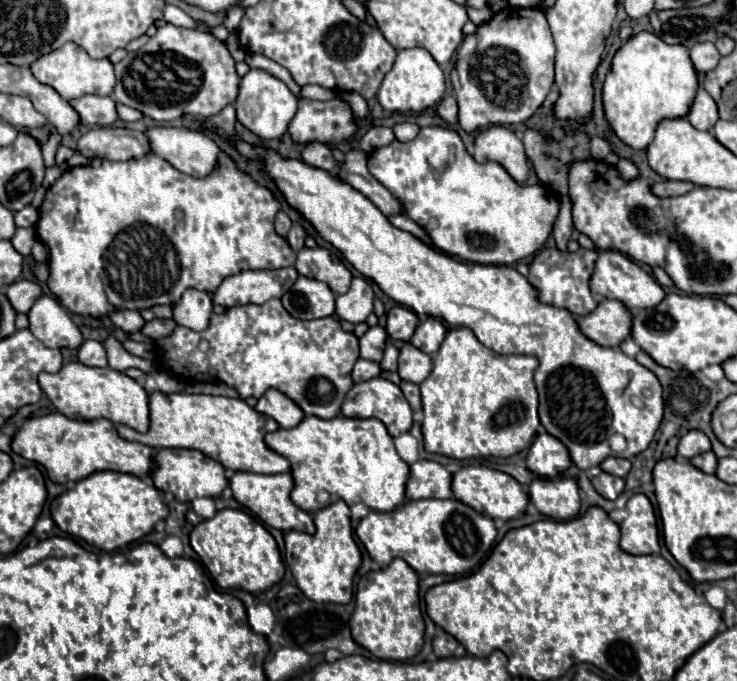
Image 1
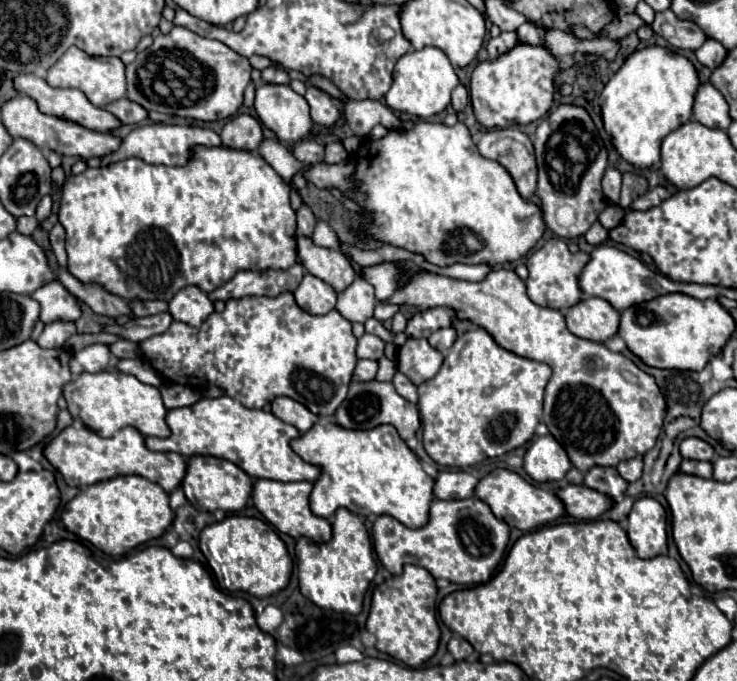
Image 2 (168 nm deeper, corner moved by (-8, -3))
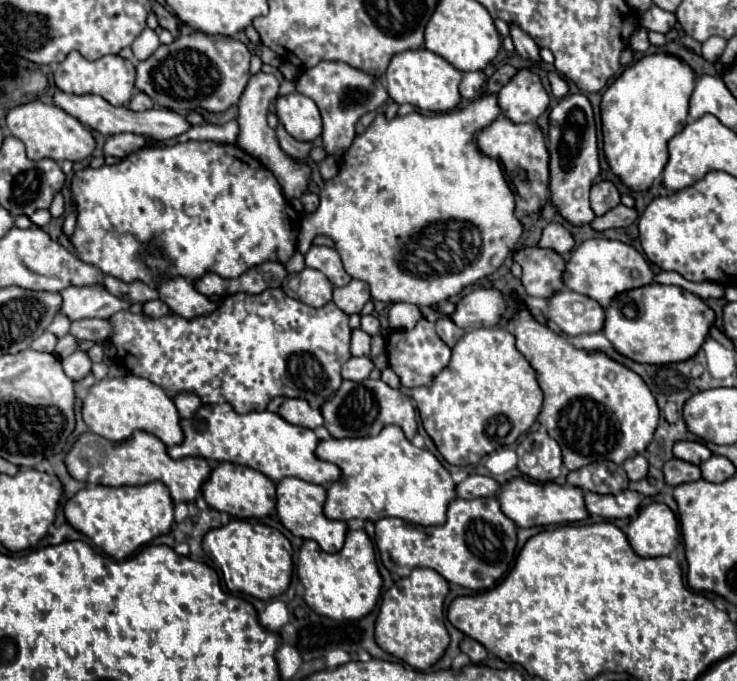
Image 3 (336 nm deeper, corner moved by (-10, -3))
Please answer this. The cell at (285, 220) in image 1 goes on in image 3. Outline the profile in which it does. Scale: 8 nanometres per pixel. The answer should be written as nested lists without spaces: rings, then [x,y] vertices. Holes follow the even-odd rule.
[[[257,73],[251,77],[249,85],[245,87],[241,101],[239,101],[239,137],[237,137],[237,145],[241,149],[245,149],[247,153],[255,155],[273,175],[275,179],[279,179],[279,185],[285,193],[286,199],[300,198],[309,181],[311,181],[311,167],[305,163],[297,163],[293,157],[289,157],[281,147],[279,141],[275,139],[275,131],[267,125],[267,109],[271,105],[271,101],[277,97],[279,93],[279,85],[281,81],[275,75],[267,75],[267,73]]]

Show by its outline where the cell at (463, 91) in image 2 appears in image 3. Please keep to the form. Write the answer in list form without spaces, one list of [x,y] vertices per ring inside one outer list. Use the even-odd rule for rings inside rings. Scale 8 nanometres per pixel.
[[[473,71],[473,73],[465,73],[463,75],[463,81],[459,85],[459,93],[463,99],[477,99],[483,91],[483,85],[485,85],[485,75],[481,71]]]

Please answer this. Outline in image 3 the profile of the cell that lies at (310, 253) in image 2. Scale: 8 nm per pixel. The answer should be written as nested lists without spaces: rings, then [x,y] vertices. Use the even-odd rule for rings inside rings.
[[[311,245],[311,249],[305,253],[305,265],[311,267],[311,269],[321,271],[335,287],[343,287],[351,281],[351,277],[343,269],[339,253],[331,247]]]

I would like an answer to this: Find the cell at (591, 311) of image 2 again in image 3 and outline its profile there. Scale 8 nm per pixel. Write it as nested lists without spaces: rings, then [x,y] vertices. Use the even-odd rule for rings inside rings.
[[[563,289],[555,293],[549,303],[549,319],[565,333],[565,335],[589,335],[603,329],[603,307],[595,303],[595,299],[587,299],[587,295],[579,295],[571,289]]]

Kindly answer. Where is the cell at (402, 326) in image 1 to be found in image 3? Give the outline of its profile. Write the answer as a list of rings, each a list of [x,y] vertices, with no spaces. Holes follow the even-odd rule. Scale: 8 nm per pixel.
[[[475,289],[465,295],[457,309],[447,315],[463,331],[473,331],[479,327],[495,327],[505,313],[505,299],[495,289]]]

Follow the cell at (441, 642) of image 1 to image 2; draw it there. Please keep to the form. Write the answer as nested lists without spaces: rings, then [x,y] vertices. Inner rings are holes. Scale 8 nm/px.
[[[453,635],[453,639],[449,641],[449,651],[457,661],[463,661],[463,659],[467,659],[467,657],[471,657],[475,653],[473,645],[467,639],[459,637],[459,635]]]

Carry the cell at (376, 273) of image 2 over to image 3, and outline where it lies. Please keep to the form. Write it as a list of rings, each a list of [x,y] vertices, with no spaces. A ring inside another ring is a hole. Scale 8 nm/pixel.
[[[487,95],[487,97],[479,97],[477,101],[471,101],[465,109],[459,111],[449,111],[449,113],[433,113],[433,115],[423,115],[423,113],[409,113],[405,117],[397,115],[395,119],[387,121],[383,113],[379,113],[375,117],[375,121],[371,123],[371,127],[357,135],[351,143],[351,147],[345,151],[343,155],[343,163],[339,169],[339,175],[333,177],[331,181],[325,183],[323,191],[321,191],[321,203],[317,207],[315,213],[307,215],[301,223],[301,231],[299,231],[299,243],[297,243],[297,251],[299,253],[307,253],[311,247],[313,237],[317,235],[327,235],[335,241],[335,249],[343,259],[343,267],[345,271],[353,277],[353,279],[363,279],[369,283],[371,287],[371,297],[375,301],[385,301],[385,303],[397,303],[397,301],[407,301],[407,303],[415,303],[415,305],[435,305],[439,301],[445,301],[451,295],[457,295],[463,287],[479,281],[481,277],[489,277],[491,273],[495,273],[501,263],[507,259],[507,255],[511,253],[511,249],[517,245],[517,241],[523,235],[523,223],[515,217],[515,195],[511,191],[511,187],[507,187],[507,181],[503,179],[503,171],[499,167],[499,163],[495,163],[495,159],[483,155],[481,151],[477,151],[475,147],[475,133],[487,125],[491,125],[497,115],[499,115],[499,105],[497,105],[497,95]],[[435,223],[471,223],[471,227],[467,227],[467,231],[463,231],[463,227],[435,227]]]

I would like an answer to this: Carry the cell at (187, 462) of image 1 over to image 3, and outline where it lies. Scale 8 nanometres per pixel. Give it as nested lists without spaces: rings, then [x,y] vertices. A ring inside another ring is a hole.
[[[219,463],[205,479],[205,483],[201,487],[201,495],[211,509],[225,511],[237,519],[265,517],[267,513],[271,513],[275,509],[275,483],[259,471],[255,471],[251,467],[235,465],[235,463],[231,463],[231,465]]]

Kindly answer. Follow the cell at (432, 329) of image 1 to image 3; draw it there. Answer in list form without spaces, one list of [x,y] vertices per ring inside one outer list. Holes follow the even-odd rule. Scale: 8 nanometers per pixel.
[[[447,317],[437,319],[437,335],[439,335],[449,347],[453,347],[463,333],[465,333],[465,331],[459,329],[459,327],[457,327],[453,321],[449,321]]]

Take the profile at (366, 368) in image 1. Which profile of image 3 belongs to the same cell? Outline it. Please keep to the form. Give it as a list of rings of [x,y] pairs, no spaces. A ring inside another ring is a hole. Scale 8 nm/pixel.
[[[351,357],[345,365],[343,365],[343,379],[351,379],[351,381],[363,381],[369,377],[369,373],[375,369],[373,361],[369,357]]]

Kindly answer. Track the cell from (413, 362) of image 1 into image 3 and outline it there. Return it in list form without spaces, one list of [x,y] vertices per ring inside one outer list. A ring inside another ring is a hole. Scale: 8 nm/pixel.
[[[421,319],[409,331],[393,331],[387,337],[387,361],[389,361],[389,367],[399,375],[401,383],[407,389],[429,385],[433,381],[433,377],[443,367],[447,367],[449,357],[451,357],[451,349],[437,337],[435,325],[431,321],[427,321],[427,319]]]

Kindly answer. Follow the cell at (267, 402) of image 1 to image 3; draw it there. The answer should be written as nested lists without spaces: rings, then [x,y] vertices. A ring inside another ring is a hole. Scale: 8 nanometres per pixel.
[[[285,399],[277,413],[291,425],[299,425],[307,429],[317,429],[319,425],[323,425],[321,411],[313,409],[305,399]]]

